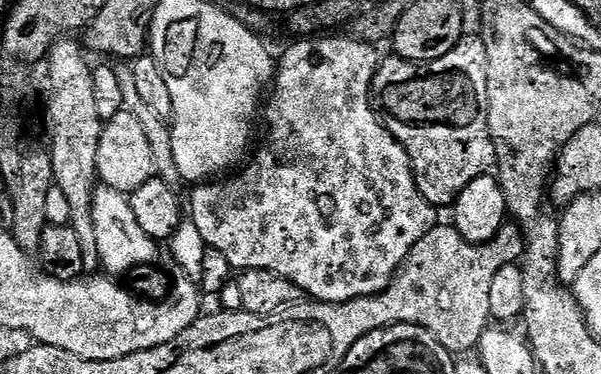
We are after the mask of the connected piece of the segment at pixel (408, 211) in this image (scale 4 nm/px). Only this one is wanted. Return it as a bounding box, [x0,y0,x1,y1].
[188,34,440,304]

